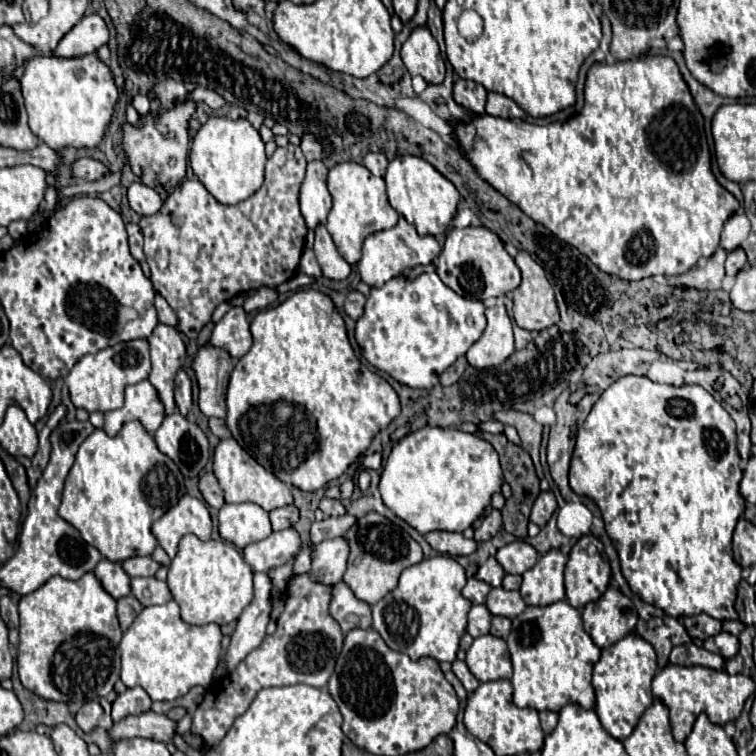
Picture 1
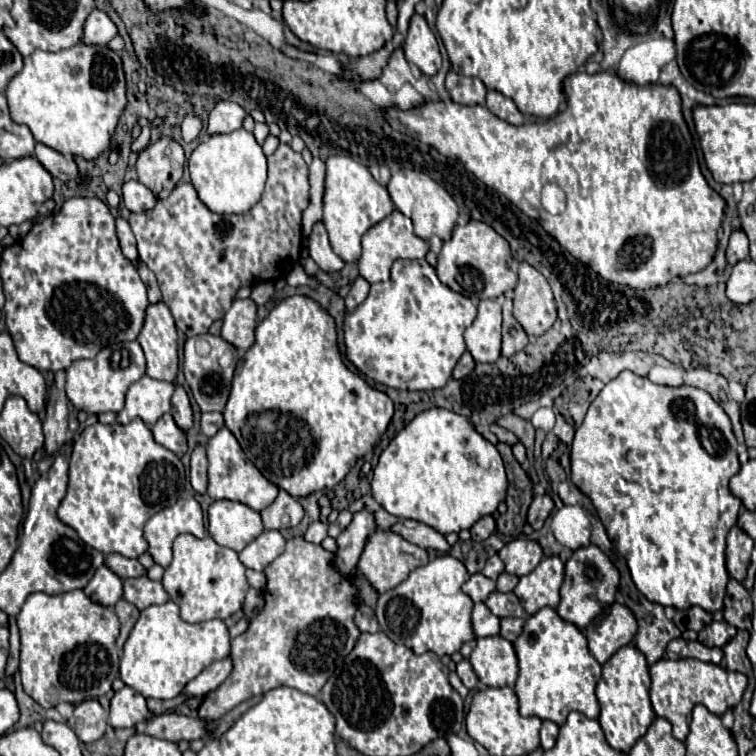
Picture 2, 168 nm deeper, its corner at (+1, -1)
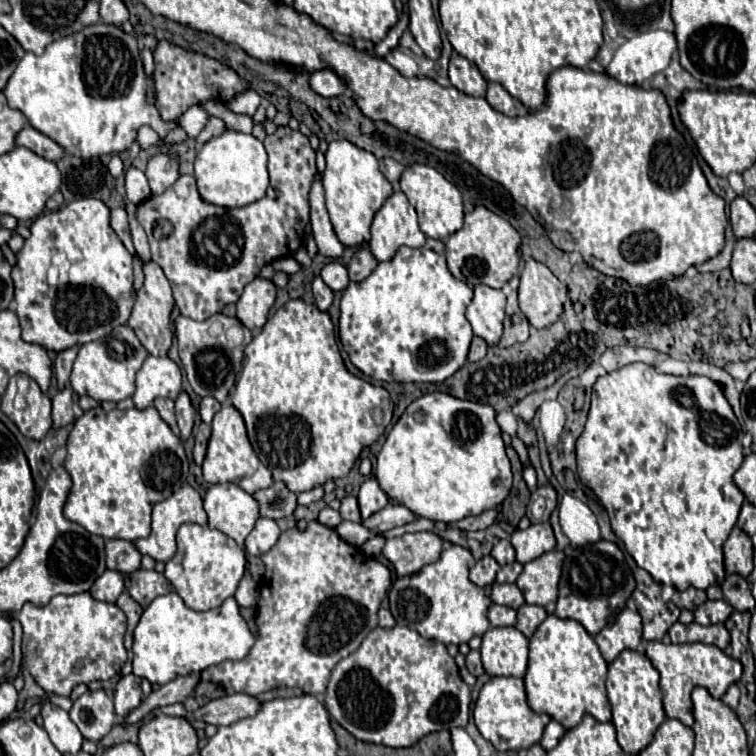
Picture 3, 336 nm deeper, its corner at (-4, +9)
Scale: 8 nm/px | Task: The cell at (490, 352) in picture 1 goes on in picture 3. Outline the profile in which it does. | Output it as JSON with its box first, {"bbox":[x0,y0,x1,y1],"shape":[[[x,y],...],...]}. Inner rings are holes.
{"bbox":[466,284,506,344],"shape":[[[486,284],[474,286],[474,298],[466,308],[466,318],[472,324],[476,336],[484,338],[488,344],[498,344],[502,336],[506,296],[502,290],[490,288]]]}

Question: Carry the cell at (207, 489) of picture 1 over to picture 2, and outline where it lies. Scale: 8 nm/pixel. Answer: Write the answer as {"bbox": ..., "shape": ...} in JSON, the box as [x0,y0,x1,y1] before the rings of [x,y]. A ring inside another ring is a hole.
{"bbox":[191,446,207,494],"shape":[[[197,446],[191,454],[191,486],[199,494],[207,494],[207,458],[205,448]]]}

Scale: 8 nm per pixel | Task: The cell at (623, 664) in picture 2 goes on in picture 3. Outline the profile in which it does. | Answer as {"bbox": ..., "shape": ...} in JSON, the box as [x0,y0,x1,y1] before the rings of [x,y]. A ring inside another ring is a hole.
{"bbox":[606,650,666,754],"shape":[[[626,650],[612,664],[608,664],[606,690],[612,706],[612,724],[618,732],[618,744],[628,754],[640,754],[642,748],[646,748],[646,744],[650,744],[650,740],[654,738],[658,726],[666,720],[658,680],[658,670],[640,652]]]}

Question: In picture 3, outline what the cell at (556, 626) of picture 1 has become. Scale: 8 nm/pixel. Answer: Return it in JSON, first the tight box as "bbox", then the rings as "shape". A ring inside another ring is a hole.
{"bbox":[524,614,612,730],"shape":[[[550,614],[530,638],[530,660],[524,678],[528,704],[536,714],[548,714],[566,730],[574,728],[586,714],[598,722],[610,722],[612,714],[604,686],[606,670],[608,664],[584,626]]]}

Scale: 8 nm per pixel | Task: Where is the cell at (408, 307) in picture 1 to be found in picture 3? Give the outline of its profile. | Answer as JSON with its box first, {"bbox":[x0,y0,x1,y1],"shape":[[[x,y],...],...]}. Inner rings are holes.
{"bbox":[338,246,472,382],"shape":[[[402,246],[394,254],[394,258],[380,262],[376,270],[362,282],[350,282],[342,292],[340,300],[340,320],[338,320],[338,336],[342,348],[350,354],[350,362],[372,380],[382,382],[444,382],[450,378],[462,364],[466,364],[466,356],[472,340],[472,326],[466,320],[464,312],[472,300],[472,290],[466,282],[456,280],[446,268],[446,258],[436,254],[430,248],[408,248]],[[436,340],[446,348],[444,360],[436,362],[436,354],[432,354],[432,344]]]}

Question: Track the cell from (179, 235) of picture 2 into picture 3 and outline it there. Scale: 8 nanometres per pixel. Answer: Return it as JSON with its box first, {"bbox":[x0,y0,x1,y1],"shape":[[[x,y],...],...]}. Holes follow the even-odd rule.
{"bbox":[136,126,316,320],"shape":[[[280,126],[264,138],[268,152],[270,186],[266,196],[242,206],[222,208],[208,204],[196,190],[194,176],[180,176],[166,192],[150,196],[136,210],[142,228],[148,234],[152,260],[164,270],[180,314],[194,320],[206,320],[226,304],[240,298],[244,286],[276,258],[294,256],[302,246],[308,224],[308,192],[316,174],[316,154],[300,130]],[[158,220],[172,224],[172,234],[156,240],[154,226]]]}

